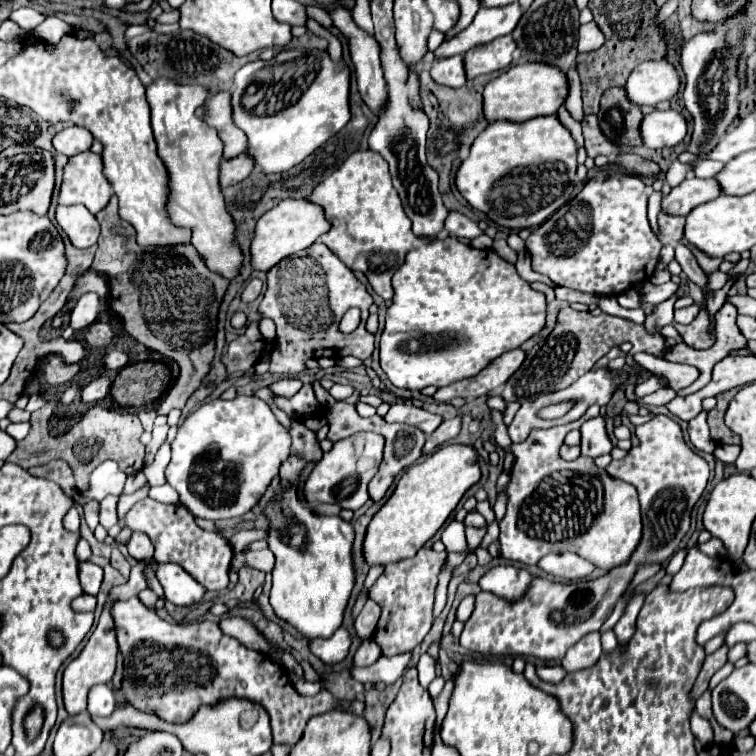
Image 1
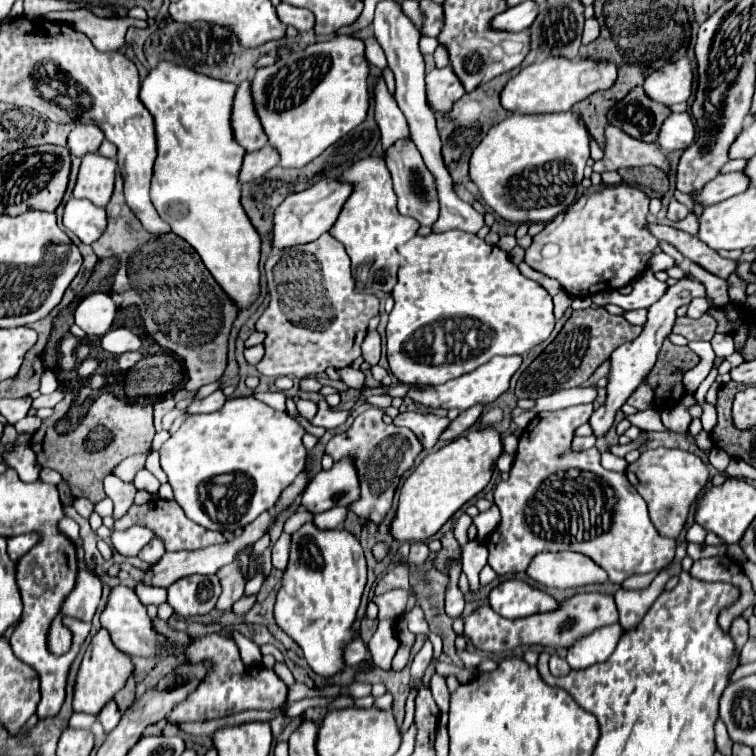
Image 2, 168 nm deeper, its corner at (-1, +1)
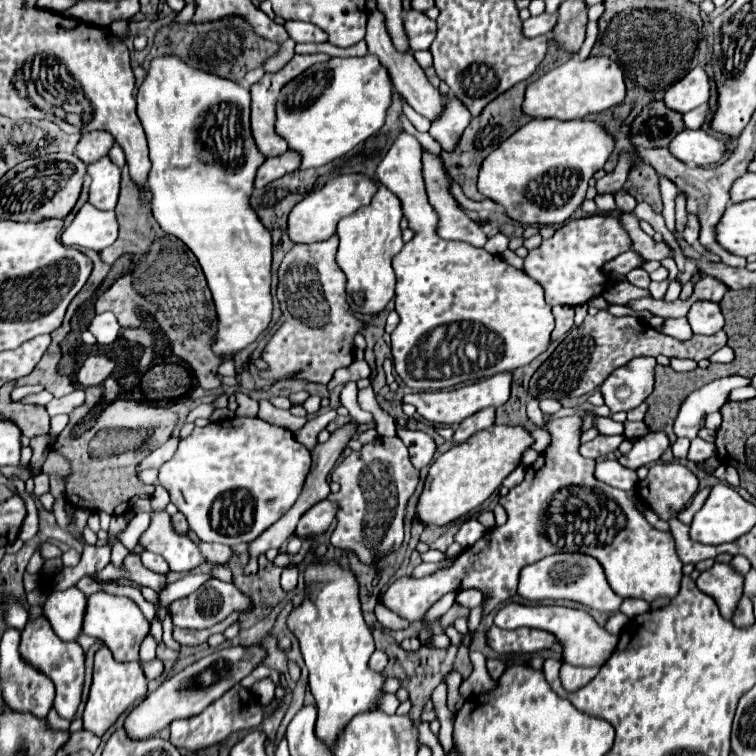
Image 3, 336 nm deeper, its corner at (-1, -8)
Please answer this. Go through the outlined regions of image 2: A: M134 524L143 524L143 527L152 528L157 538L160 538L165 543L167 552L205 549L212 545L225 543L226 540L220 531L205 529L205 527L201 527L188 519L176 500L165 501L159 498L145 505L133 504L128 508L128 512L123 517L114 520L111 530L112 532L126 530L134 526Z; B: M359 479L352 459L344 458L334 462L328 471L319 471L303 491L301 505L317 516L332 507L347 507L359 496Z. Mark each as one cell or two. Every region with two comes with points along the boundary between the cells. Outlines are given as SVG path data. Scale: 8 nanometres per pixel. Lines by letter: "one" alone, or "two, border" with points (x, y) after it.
A: one
B: one

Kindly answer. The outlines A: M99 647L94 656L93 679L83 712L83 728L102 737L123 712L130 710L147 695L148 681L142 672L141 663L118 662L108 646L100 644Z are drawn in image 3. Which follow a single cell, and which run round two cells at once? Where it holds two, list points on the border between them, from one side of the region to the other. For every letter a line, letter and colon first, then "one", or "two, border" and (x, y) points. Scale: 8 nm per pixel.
A: one

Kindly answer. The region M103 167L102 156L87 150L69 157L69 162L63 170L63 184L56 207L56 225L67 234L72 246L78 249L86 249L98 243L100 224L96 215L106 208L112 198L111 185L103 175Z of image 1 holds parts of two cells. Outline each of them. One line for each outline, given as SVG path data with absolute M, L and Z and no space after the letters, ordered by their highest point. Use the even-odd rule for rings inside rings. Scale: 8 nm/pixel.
M91 150L69 157L63 170L58 205L83 205L93 215L106 208L112 197L103 167L102 156Z
M57 205L56 225L60 227L73 247L86 249L98 243L100 224L96 215L83 205Z

